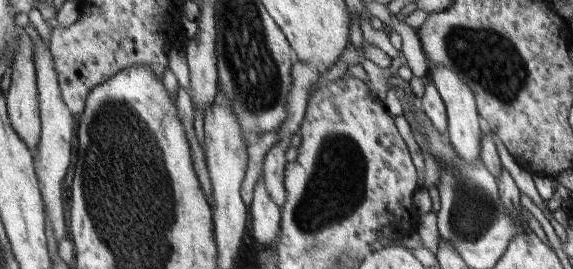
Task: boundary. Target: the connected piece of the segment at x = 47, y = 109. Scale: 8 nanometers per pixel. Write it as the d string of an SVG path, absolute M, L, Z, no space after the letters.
M26 23L23 27L34 44L34 65L36 68L36 83L40 100L40 146L36 160L37 176L40 177L41 192L44 192L45 208L48 208L49 218L53 223L57 242L65 238L65 216L61 202L61 182L71 164L71 146L73 144L73 116L64 103L60 92L60 84L55 70L55 62L51 48L45 46L33 24Z

